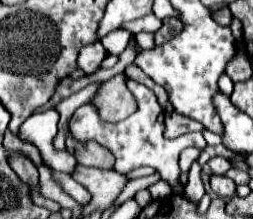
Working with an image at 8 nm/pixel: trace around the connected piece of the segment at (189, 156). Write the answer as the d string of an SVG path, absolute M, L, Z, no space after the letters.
M188 148L188 150L184 150L184 152L180 154L180 170L182 170L182 174L188 174L190 164L192 164L198 156L200 156L200 150L198 150L198 148Z

